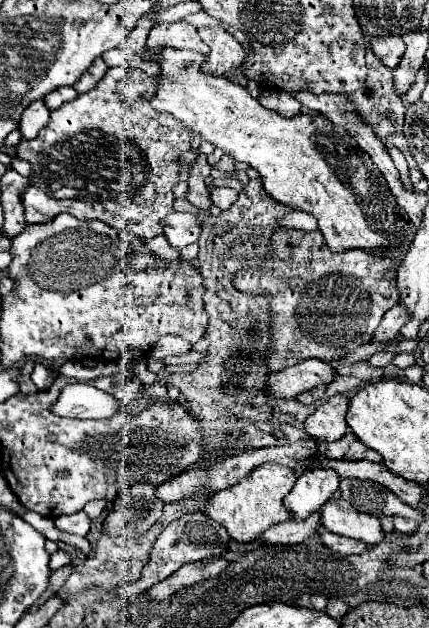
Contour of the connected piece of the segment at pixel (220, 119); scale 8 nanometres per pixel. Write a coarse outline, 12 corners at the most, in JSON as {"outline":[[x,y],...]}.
{"outline":[[144,51],[150,105],[250,163],[278,203],[316,217],[330,251],[394,253],[406,223],[342,127],[280,117]]}

